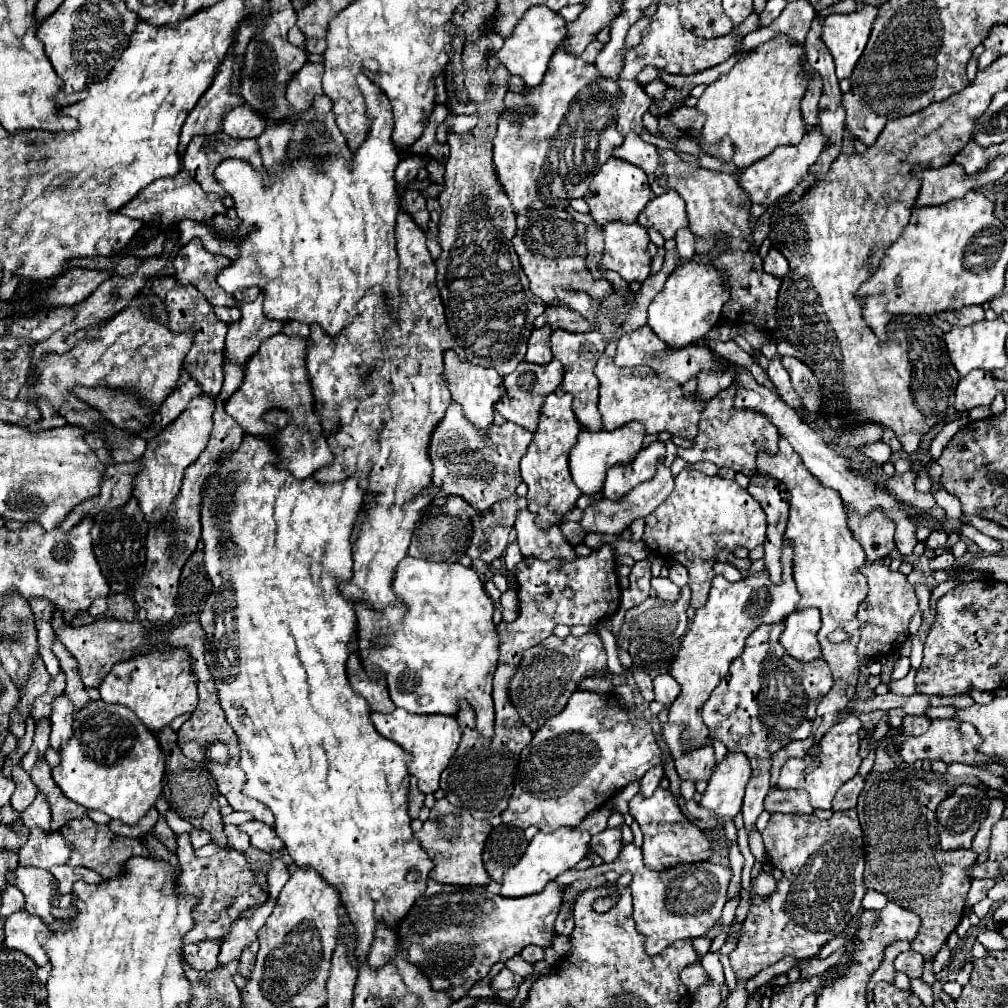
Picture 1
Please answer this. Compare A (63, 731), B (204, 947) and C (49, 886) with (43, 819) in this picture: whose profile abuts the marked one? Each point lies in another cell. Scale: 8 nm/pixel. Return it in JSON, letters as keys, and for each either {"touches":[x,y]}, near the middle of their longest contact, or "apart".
{"A":"apart","B":"apart","C":"apart"}

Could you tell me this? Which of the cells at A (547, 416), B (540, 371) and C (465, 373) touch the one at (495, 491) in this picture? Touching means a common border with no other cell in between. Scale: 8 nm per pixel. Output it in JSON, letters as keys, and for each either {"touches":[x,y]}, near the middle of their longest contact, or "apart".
{"A":{"touches":[523,456]},"B":{"touches":[519,425]},"C":{"touches":[469,419]}}

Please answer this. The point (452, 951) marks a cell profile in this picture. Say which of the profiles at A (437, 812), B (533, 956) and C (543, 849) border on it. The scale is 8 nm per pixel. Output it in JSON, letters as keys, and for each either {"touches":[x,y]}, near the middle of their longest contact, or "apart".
{"A":{"touches":[453,884]},"B":{"touches":[530,945]},"C":{"touches":[525,895]}}

